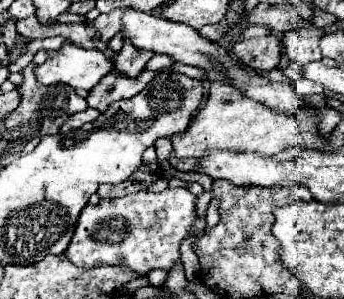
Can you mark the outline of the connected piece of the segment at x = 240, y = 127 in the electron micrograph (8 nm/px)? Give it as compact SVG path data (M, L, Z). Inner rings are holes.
M212 82L206 106L192 118L186 132L170 138L174 156L184 158L198 158L206 156L208 150L230 150L230 152L258 152L262 156L278 154L288 146L326 146L328 138L318 134L316 114L302 112L298 116L282 116L268 110L264 104L246 98L238 88L222 82Z

